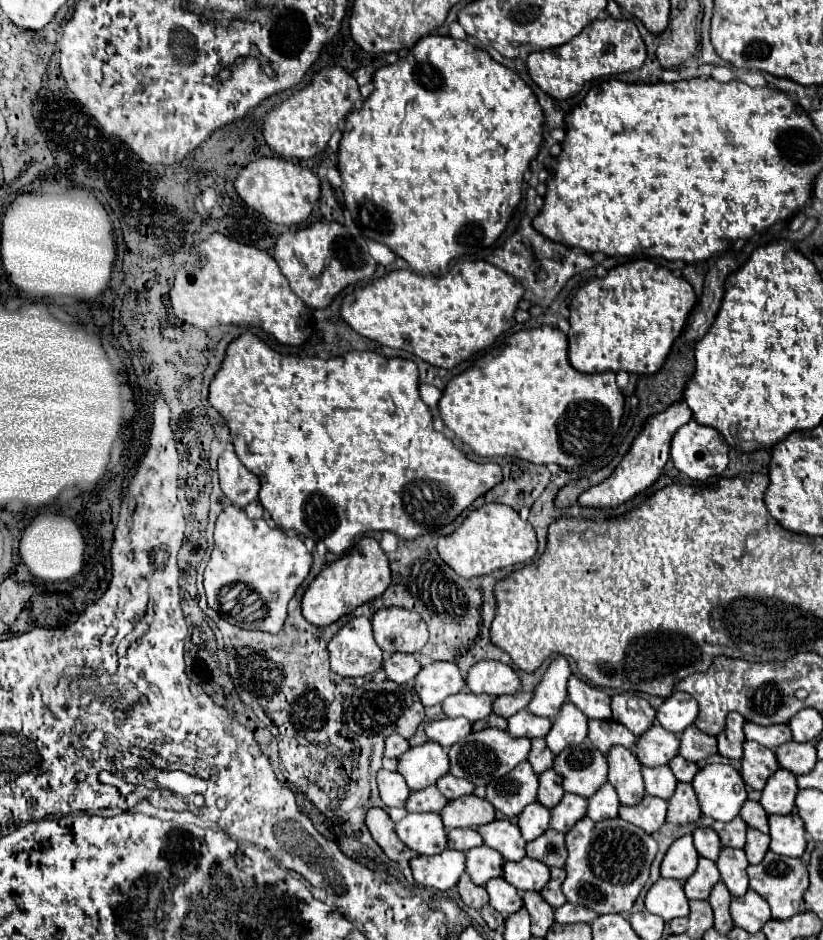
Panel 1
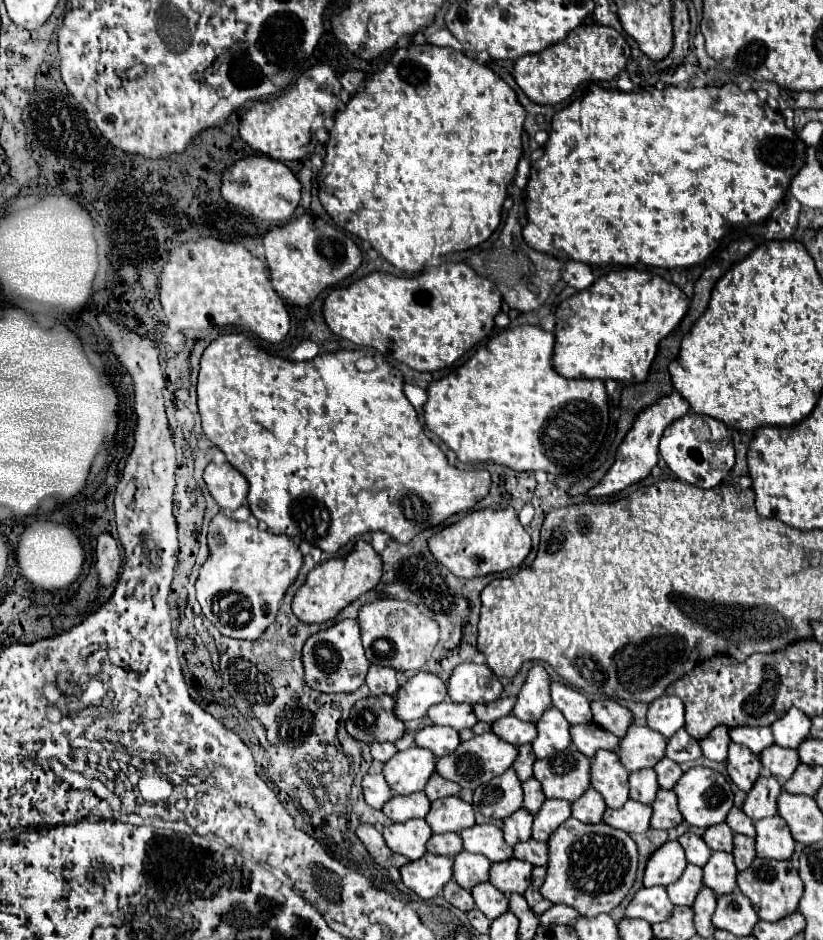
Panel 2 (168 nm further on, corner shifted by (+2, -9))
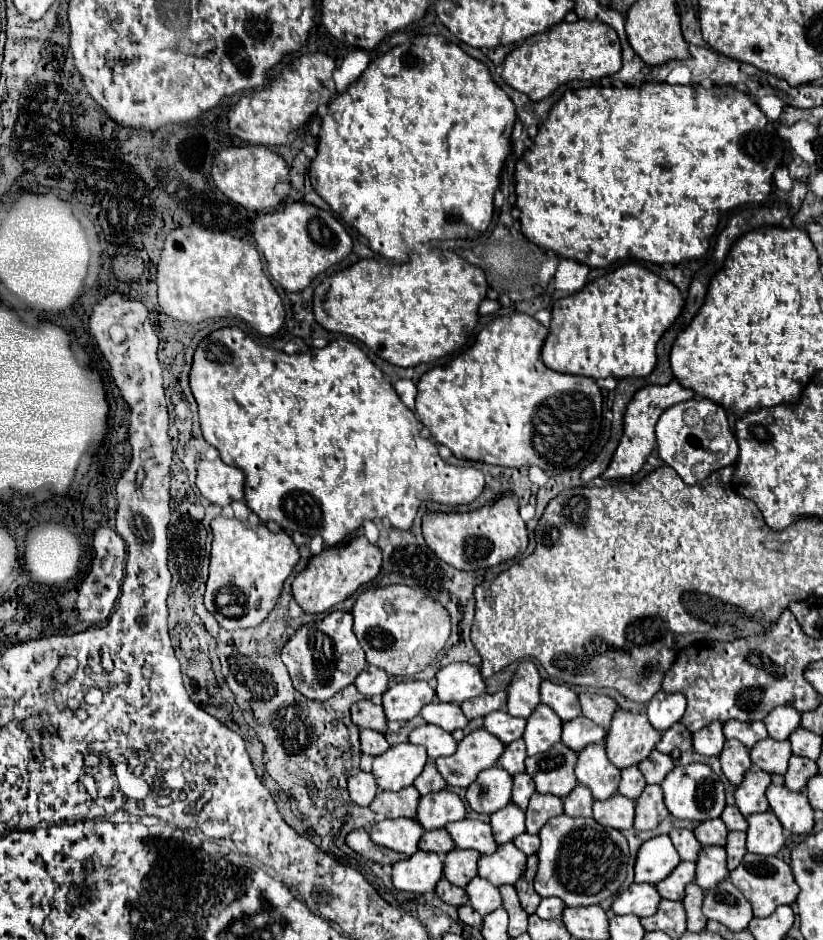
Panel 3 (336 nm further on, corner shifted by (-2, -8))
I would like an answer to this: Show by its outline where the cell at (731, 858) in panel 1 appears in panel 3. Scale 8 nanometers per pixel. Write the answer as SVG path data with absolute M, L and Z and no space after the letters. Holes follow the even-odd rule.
M703 847L697 859L697 877L695 883L703 889L713 889L719 881L729 879L727 853L723 847Z

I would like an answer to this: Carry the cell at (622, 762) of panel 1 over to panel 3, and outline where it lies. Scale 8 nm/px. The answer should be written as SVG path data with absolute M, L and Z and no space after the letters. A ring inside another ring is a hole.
M601 743L587 745L577 759L575 775L581 785L589 787L593 797L603 801L607 797L613 797L619 789L619 769L611 765L607 751Z

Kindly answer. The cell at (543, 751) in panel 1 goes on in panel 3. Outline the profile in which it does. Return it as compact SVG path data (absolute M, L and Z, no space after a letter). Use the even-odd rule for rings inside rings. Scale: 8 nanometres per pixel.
M519 739L507 745L505 753L499 757L499 765L511 775L525 773L525 759L527 759L527 749L523 745L523 739Z

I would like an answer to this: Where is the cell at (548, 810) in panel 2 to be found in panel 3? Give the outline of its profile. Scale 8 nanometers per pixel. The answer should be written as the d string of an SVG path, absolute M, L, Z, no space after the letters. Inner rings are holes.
M535 793L527 807L527 833L539 833L539 829L551 819L563 815L563 799L555 795L541 795Z

